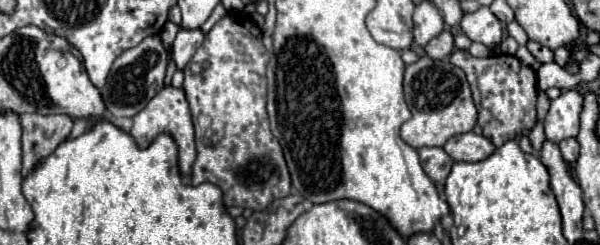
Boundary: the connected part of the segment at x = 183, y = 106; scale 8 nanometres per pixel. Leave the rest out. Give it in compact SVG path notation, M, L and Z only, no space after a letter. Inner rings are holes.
M166 85L162 91L158 91L158 95L154 95L154 99L150 99L150 103L138 115L134 115L134 125L132 125L130 133L140 147L150 145L150 141L160 133L172 135L178 145L178 151L180 151L180 173L184 177L190 175L192 163L196 159L196 143L194 143L194 125L192 125L192 117L190 117L184 89Z

